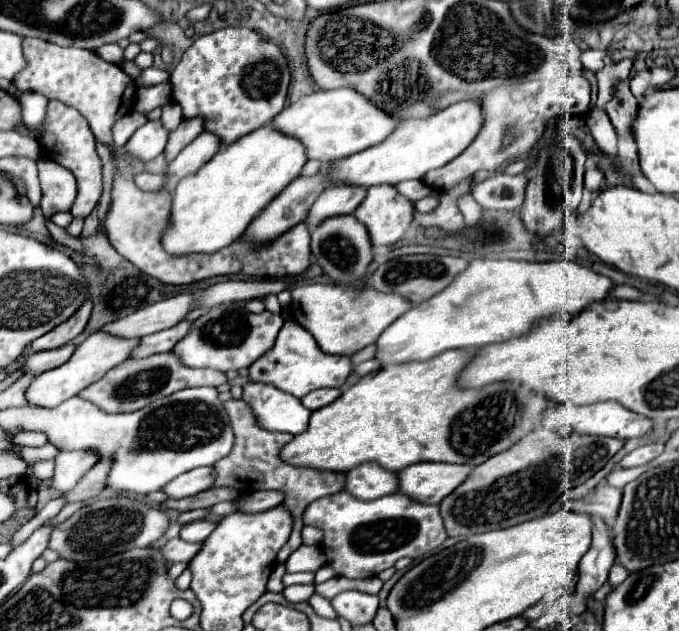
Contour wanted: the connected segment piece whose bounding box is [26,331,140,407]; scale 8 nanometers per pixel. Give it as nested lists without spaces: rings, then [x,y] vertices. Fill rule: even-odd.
[[[96,331],[92,333],[84,343],[78,345],[78,349],[74,351],[72,359],[52,371],[42,373],[40,377],[34,379],[34,383],[28,387],[26,391],[26,399],[30,405],[38,405],[38,407],[58,407],[62,401],[72,399],[74,395],[78,395],[84,387],[96,383],[98,379],[102,379],[106,375],[106,365],[112,369],[116,365],[120,365],[122,361],[132,357],[132,351],[136,349],[136,345],[140,343],[140,337],[132,337],[132,339],[122,339],[118,335],[112,333],[104,333],[104,331]]]

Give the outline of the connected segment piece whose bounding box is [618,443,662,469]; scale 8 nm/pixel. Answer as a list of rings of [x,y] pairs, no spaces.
[[[656,443],[656,445],[642,445],[638,449],[634,449],[632,453],[628,453],[618,465],[622,469],[632,469],[632,467],[638,467],[638,465],[648,465],[654,457],[658,457],[662,453],[662,445]]]

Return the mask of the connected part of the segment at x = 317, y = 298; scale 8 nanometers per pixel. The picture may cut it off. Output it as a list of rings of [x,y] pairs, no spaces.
[[[302,285],[292,289],[290,317],[298,321],[304,329],[308,329],[322,351],[330,355],[352,355],[364,349],[370,343],[376,343],[380,333],[394,323],[402,313],[406,313],[412,305],[406,303],[400,295],[380,295],[374,287],[366,285],[362,289],[352,287],[336,287],[336,285]]]

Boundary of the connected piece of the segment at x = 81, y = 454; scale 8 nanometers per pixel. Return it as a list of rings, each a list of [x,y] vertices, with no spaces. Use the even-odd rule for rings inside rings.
[[[64,451],[56,459],[52,487],[60,493],[68,491],[68,487],[74,487],[76,479],[80,479],[80,475],[84,475],[84,471],[88,471],[88,467],[92,467],[98,459],[100,455],[96,455],[96,451]]]

